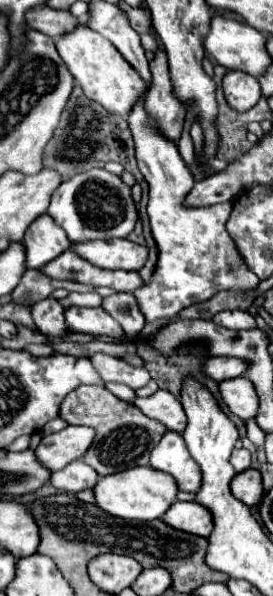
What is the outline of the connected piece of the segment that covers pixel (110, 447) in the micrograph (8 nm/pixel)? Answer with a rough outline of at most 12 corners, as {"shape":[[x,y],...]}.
{"shape":[[103,385],[61,403],[67,425],[95,429],[83,461],[99,475],[149,465],[167,431]]}

